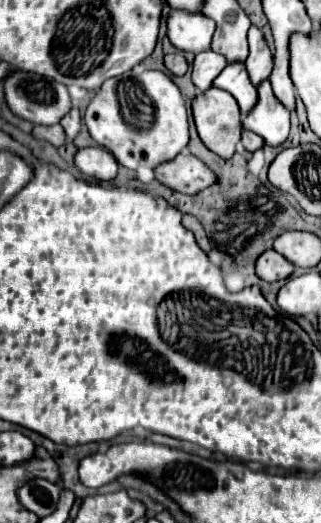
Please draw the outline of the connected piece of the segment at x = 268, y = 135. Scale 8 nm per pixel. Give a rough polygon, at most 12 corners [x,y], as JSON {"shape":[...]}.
{"shape":[[270,83],[258,87],[258,105],[246,129],[278,147],[290,133],[290,111]]}

